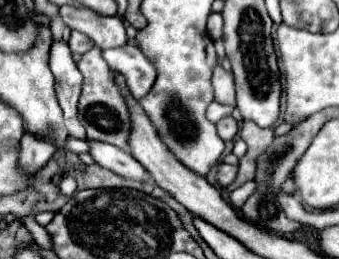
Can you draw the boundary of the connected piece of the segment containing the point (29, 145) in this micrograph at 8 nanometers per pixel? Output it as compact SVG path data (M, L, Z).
M22 136L20 140L20 152L18 152L18 164L24 168L24 172L32 174L38 172L56 152L56 148L48 142L44 136Z

